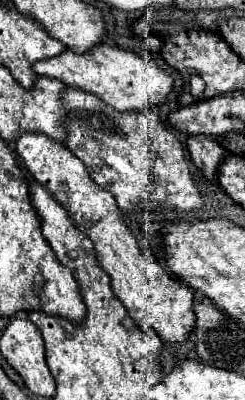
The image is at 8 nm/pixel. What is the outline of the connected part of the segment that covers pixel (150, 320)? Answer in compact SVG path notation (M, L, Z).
M40 133L20 135L16 139L16 153L22 157L32 177L50 191L50 195L74 219L78 229L92 239L98 265L104 271L108 271L112 291L124 303L128 315L140 327L152 327L162 341L182 343L196 323L196 315L192 309L194 307L192 289L176 281L156 261L146 261L146 257L138 247L138 241L124 225L122 213L116 207L114 197L90 179L84 163L80 163L80 159L76 159L76 155L72 155L72 151L68 151L66 145L56 143L48 135Z

